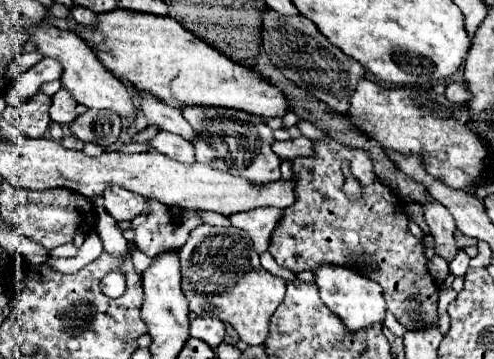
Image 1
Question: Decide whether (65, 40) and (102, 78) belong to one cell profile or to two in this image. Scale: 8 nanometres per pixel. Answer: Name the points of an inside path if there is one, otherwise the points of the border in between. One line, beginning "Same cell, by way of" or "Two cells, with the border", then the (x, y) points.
Same cell, by way of (86, 56)

